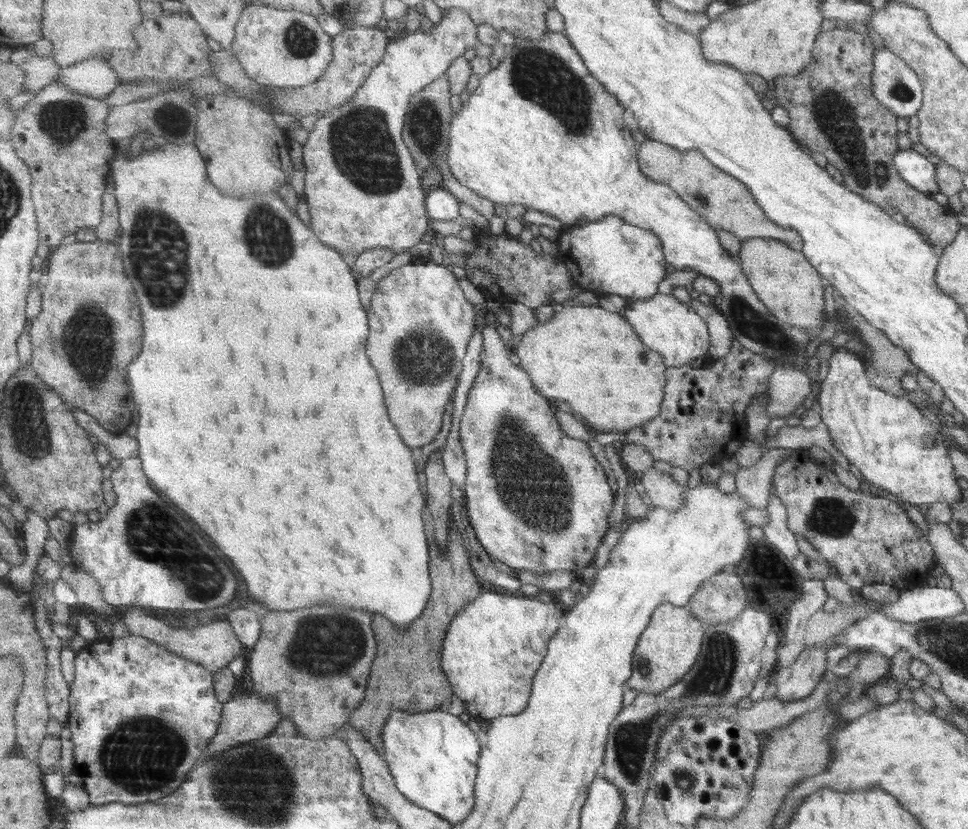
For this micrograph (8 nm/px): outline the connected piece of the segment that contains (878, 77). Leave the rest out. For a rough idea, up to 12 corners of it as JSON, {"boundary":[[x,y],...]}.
{"boundary":[[874,48],[871,93],[896,117],[921,106],[916,75]]}

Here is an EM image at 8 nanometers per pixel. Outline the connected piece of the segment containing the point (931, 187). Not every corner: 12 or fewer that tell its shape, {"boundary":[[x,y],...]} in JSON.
{"boundary":[[912,150],[891,158],[899,177],[928,195],[937,191],[935,165]]}

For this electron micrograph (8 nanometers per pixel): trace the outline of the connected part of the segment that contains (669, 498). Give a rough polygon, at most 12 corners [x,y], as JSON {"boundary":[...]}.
{"boundary":[[651,467],[640,481],[651,506],[678,510],[686,487]]}

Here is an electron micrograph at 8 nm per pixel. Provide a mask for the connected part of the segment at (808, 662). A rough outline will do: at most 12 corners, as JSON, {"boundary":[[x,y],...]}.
{"boundary":[[828,647],[802,650],[773,677],[779,702],[805,698],[825,671]]}

